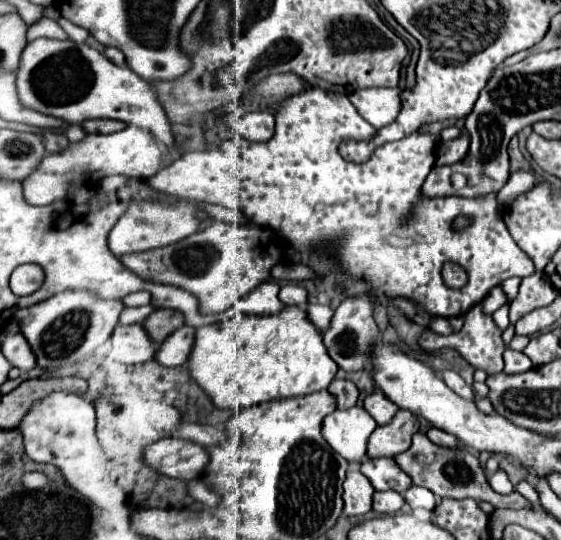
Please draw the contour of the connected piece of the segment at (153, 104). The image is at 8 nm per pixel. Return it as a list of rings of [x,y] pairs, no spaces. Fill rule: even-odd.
[[[38,38],[34,42],[28,42],[20,58],[20,68],[16,70],[16,90],[22,106],[42,112],[46,116],[60,118],[66,124],[82,124],[84,120],[92,120],[92,118],[122,120],[126,124],[146,128],[166,146],[170,148],[174,146],[170,122],[166,118],[164,108],[158,104],[152,86],[144,84],[144,80],[138,74],[134,74],[128,66],[112,64],[104,54],[100,54],[96,48],[90,48],[88,44],[76,44],[70,40],[50,40],[50,38]]]

